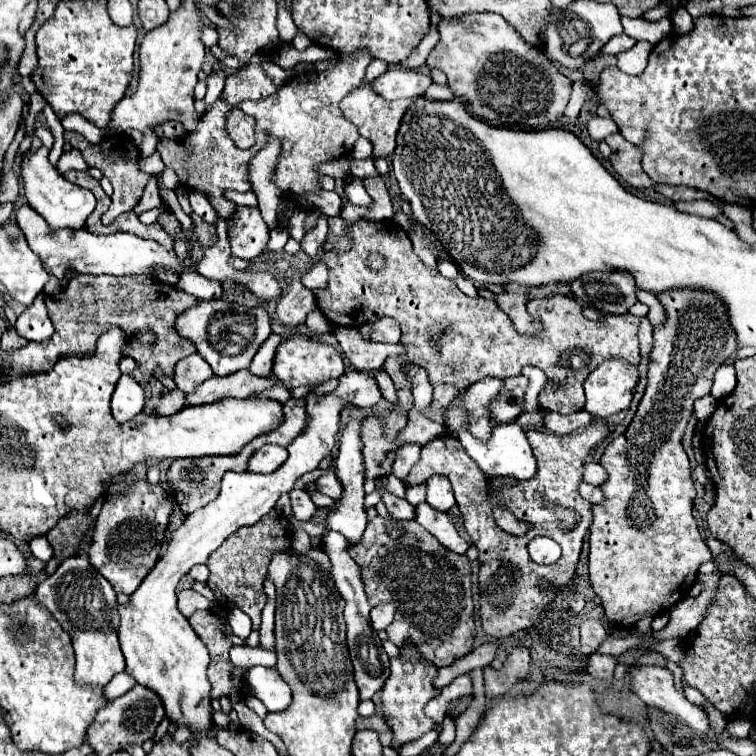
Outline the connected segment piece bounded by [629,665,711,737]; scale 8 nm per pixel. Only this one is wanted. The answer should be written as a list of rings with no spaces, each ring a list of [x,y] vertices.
[[[631,665],[629,673],[631,673],[633,691],[649,707],[655,707],[679,717],[687,727],[691,727],[701,737],[709,733],[711,723],[707,713],[699,705],[691,703],[681,689],[677,689],[673,673],[669,669]]]

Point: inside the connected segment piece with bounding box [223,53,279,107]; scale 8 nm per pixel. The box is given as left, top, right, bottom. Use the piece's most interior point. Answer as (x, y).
(250, 83)

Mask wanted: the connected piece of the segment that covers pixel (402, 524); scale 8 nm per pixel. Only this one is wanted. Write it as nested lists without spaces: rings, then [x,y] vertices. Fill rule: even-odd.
[[[375,517],[371,521],[371,533],[363,533],[361,541],[349,545],[349,555],[361,569],[363,585],[369,589],[369,603],[393,603],[395,617],[393,623],[385,629],[389,641],[397,647],[405,639],[413,639],[421,655],[427,661],[433,661],[437,667],[451,665],[455,659],[467,655],[475,645],[475,621],[473,621],[473,593],[471,593],[471,563],[467,555],[459,555],[443,547],[429,531],[425,531],[417,521],[397,521],[393,517]],[[389,529],[401,529],[401,537],[393,539]]]

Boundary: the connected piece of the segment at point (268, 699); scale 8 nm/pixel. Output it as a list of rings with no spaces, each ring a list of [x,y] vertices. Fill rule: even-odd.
[[[251,667],[245,685],[247,685],[245,691],[263,701],[269,713],[281,713],[289,709],[291,703],[289,685],[281,679],[281,675],[275,669]]]

